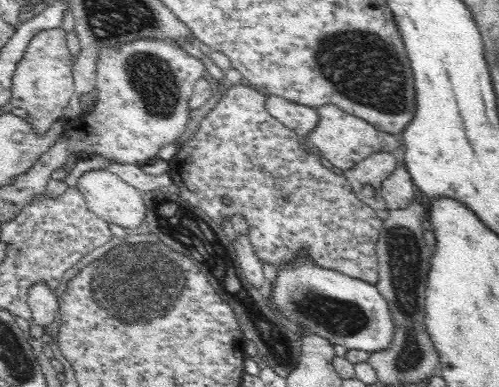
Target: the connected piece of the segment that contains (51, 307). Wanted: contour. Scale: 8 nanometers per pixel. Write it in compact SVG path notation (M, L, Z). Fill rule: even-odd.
M40 282L30 287L28 308L32 312L31 325L43 327L53 323L55 316L58 316L58 295L54 288L50 288L46 282Z

